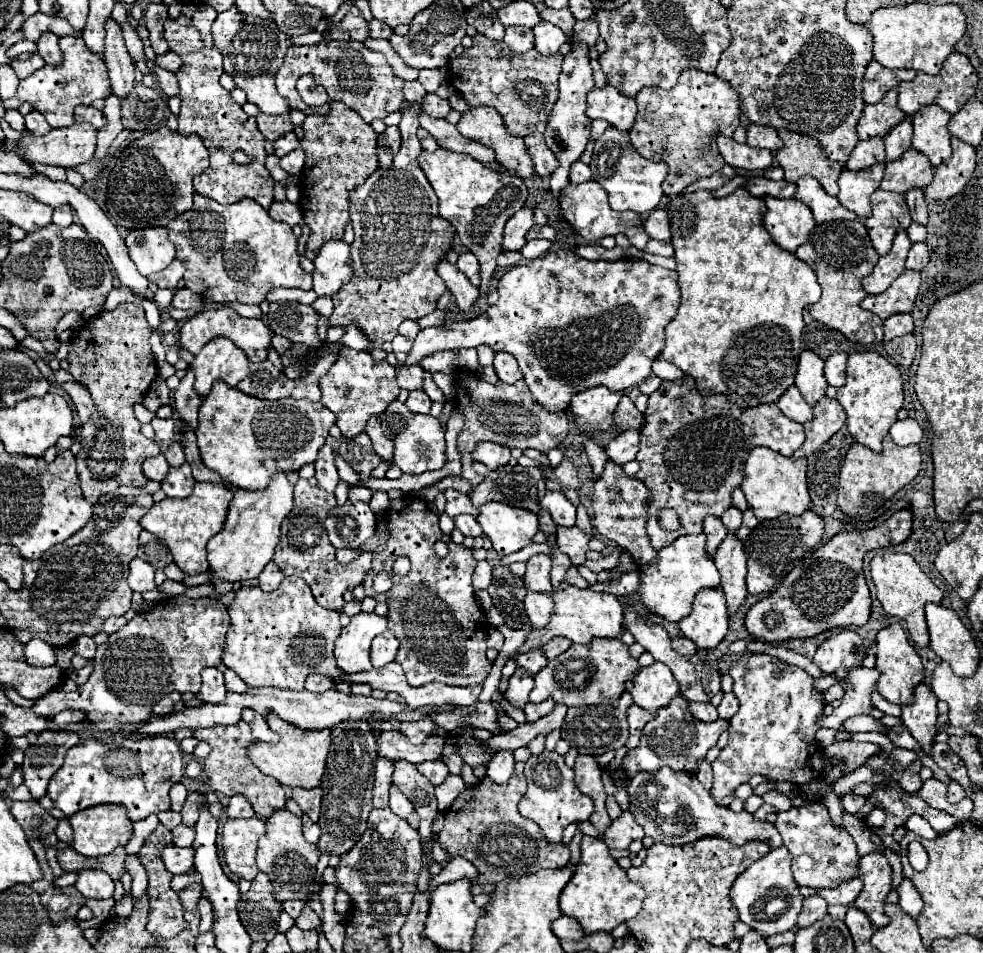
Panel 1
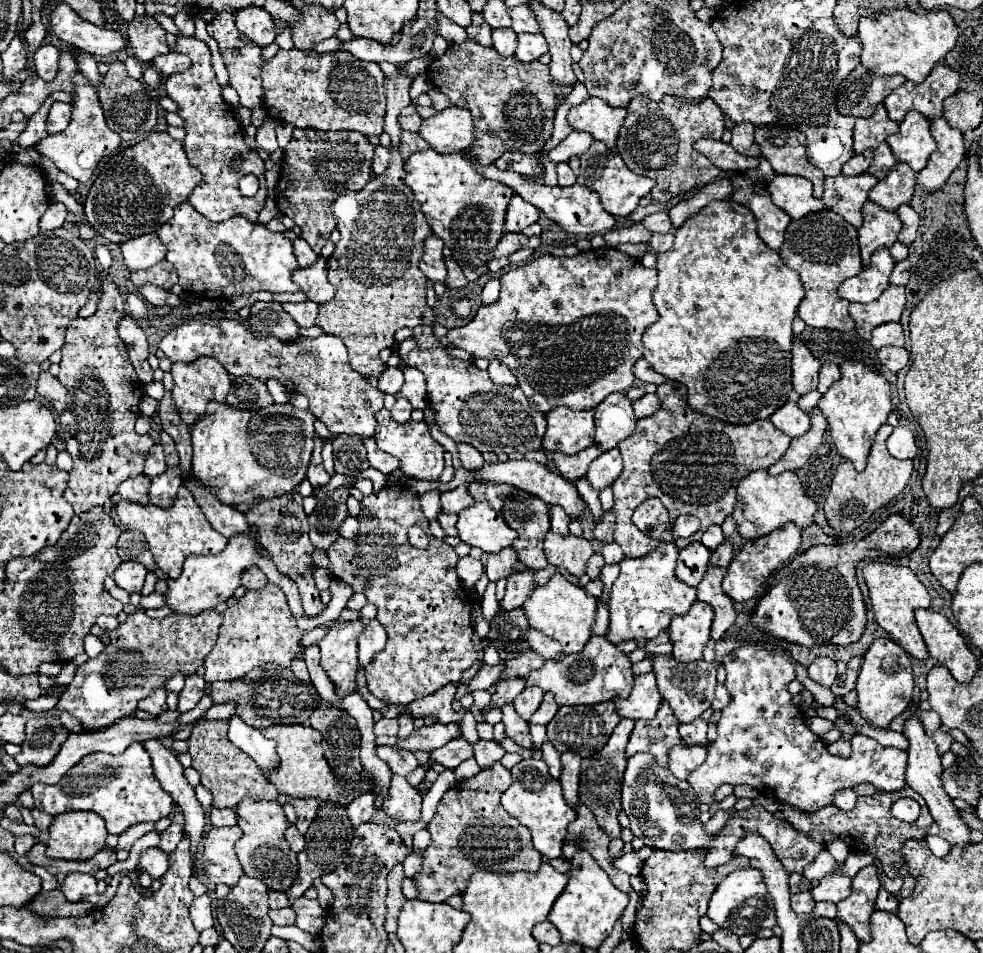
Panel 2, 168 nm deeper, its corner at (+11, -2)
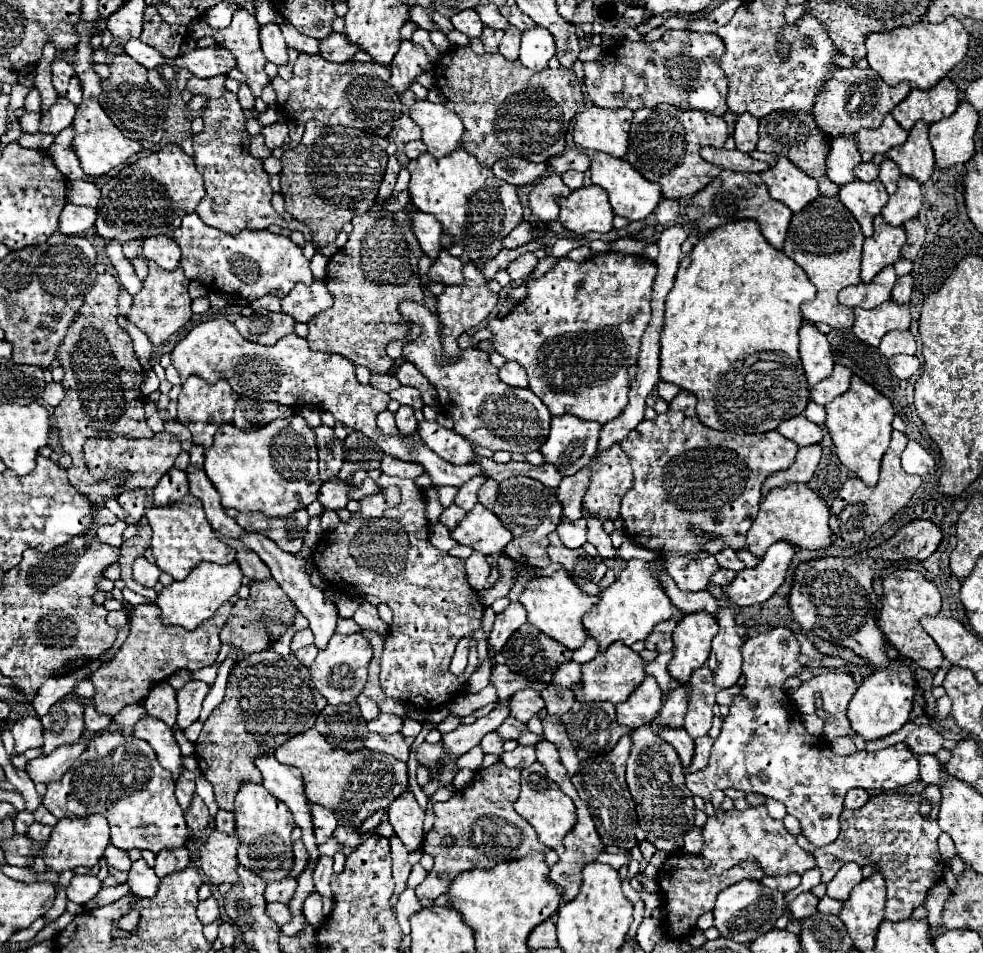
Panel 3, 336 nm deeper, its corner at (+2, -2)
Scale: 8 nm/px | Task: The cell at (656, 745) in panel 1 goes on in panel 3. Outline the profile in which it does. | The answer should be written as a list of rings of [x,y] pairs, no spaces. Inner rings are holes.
[[[678,687],[678,689],[670,691],[658,717],[650,723],[654,735],[660,735],[664,727],[682,727],[684,715],[686,715],[686,705],[688,705],[688,689],[686,687]]]

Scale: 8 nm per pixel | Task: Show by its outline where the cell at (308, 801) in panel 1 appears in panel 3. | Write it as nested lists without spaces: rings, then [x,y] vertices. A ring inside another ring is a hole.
[[[310,805],[310,813],[312,813],[312,823],[314,823],[314,837],[316,843],[322,845],[326,843],[326,839],[334,833],[334,829],[338,827],[338,819],[334,817],[334,813],[330,813],[326,807],[322,805]]]

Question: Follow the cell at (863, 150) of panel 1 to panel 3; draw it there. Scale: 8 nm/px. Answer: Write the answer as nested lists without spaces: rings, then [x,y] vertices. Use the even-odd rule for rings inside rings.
[[[872,159],[870,163],[860,163],[856,167],[856,179],[862,179],[862,181],[874,181],[878,179],[878,171],[880,171],[880,159]]]

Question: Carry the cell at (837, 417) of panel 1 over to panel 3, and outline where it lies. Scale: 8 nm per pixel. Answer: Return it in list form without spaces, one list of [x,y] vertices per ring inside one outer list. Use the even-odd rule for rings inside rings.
[[[816,443],[814,447],[800,447],[796,461],[786,471],[776,471],[770,475],[762,487],[764,493],[768,493],[772,487],[784,487],[788,483],[808,483],[816,471],[816,465],[822,455],[822,445]]]

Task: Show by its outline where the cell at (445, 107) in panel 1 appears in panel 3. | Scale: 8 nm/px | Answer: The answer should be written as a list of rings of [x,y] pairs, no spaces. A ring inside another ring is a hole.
[[[404,113],[400,119],[396,119],[394,123],[394,129],[390,133],[390,141],[398,141],[398,143],[408,143],[408,141],[414,141],[414,139],[420,139],[422,137],[422,131],[418,131],[418,125],[410,119],[408,113]]]

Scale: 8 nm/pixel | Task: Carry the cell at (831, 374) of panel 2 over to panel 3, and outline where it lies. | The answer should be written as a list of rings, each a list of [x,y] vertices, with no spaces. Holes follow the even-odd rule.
[[[836,365],[832,375],[822,379],[820,383],[816,383],[812,389],[810,389],[810,397],[820,403],[820,405],[826,405],[830,403],[832,399],[836,399],[838,395],[846,393],[848,387],[850,387],[850,377],[852,373],[848,371],[848,367],[842,367],[842,365]]]

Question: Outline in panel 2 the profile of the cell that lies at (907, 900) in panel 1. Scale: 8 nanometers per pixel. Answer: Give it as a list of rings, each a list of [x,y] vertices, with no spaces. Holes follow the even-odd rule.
[[[905,785],[905,787],[899,789],[899,791],[891,791],[891,793],[875,793],[875,795],[871,795],[871,797],[859,797],[859,799],[857,799],[857,805],[855,805],[851,811],[841,811],[841,809],[837,809],[835,805],[827,805],[827,807],[823,807],[821,811],[817,811],[817,813],[813,813],[813,815],[803,815],[801,811],[797,811],[795,807],[789,807],[787,803],[781,805],[781,811],[783,811],[783,815],[785,815],[785,821],[787,821],[795,831],[811,837],[813,841],[817,841],[817,843],[821,843],[821,845],[829,845],[833,839],[841,839],[841,841],[845,841],[847,847],[851,847],[851,851],[861,851],[861,853],[867,853],[867,855],[877,857],[877,859],[881,861],[883,871],[885,871],[885,875],[887,875],[889,879],[895,877],[895,871],[893,871],[891,865],[893,865],[893,863],[899,863],[899,865],[901,865],[901,873],[899,873],[899,875],[903,877],[905,883],[903,883],[903,889],[899,891],[897,901],[901,901],[903,897],[911,895],[911,891],[915,889],[917,879],[909,873],[909,869],[907,869],[907,865],[905,865],[905,861],[903,861],[903,857],[901,857],[901,849],[903,849],[905,841],[909,841],[909,839],[925,841],[927,831],[929,831],[933,819],[931,819],[931,815],[929,815],[929,809],[925,807],[925,801],[921,799],[921,795],[915,793],[909,785]],[[899,797],[911,797],[911,799],[919,801],[919,805],[921,805],[921,815],[919,815],[919,819],[917,819],[915,823],[903,823],[903,821],[899,821],[899,819],[895,819],[895,817],[891,815],[891,805],[893,805]]]

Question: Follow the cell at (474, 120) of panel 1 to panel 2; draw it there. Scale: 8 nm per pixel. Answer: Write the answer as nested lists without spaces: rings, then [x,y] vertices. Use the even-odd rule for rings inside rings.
[[[451,105],[423,119],[419,135],[437,153],[465,151],[473,143],[473,121],[469,119],[469,111]]]

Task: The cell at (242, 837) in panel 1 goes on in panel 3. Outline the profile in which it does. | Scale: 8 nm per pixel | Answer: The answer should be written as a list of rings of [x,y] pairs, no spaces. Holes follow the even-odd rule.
[[[214,831],[202,845],[198,853],[198,867],[212,885],[236,883],[238,881],[238,843],[236,835],[226,835]]]

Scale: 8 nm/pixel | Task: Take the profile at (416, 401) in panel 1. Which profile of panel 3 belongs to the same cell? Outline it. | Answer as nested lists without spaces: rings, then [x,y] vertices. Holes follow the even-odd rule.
[[[402,405],[402,407],[396,411],[396,425],[398,425],[400,433],[404,433],[404,435],[416,431],[418,421],[416,421],[416,417],[414,417],[414,409],[408,407],[408,405]]]

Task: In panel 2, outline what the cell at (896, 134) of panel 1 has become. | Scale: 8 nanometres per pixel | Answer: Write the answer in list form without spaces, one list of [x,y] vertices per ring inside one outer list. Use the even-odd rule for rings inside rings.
[[[883,143],[883,147],[877,147],[877,149],[875,149],[875,157],[873,157],[873,161],[871,161],[869,173],[881,181],[881,179],[885,179],[887,171],[889,171],[895,163],[897,163],[897,159],[893,159],[893,153],[889,151],[887,143]]]

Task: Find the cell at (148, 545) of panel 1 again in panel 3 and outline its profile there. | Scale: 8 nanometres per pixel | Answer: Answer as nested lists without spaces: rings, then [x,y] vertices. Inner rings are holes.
[[[149,525],[139,526],[137,535],[122,543],[118,562],[121,568],[121,579],[126,582],[126,587],[151,601],[155,601],[158,596],[156,591],[136,583],[131,573],[132,564],[136,557],[143,555],[150,546],[151,536],[152,529]]]

